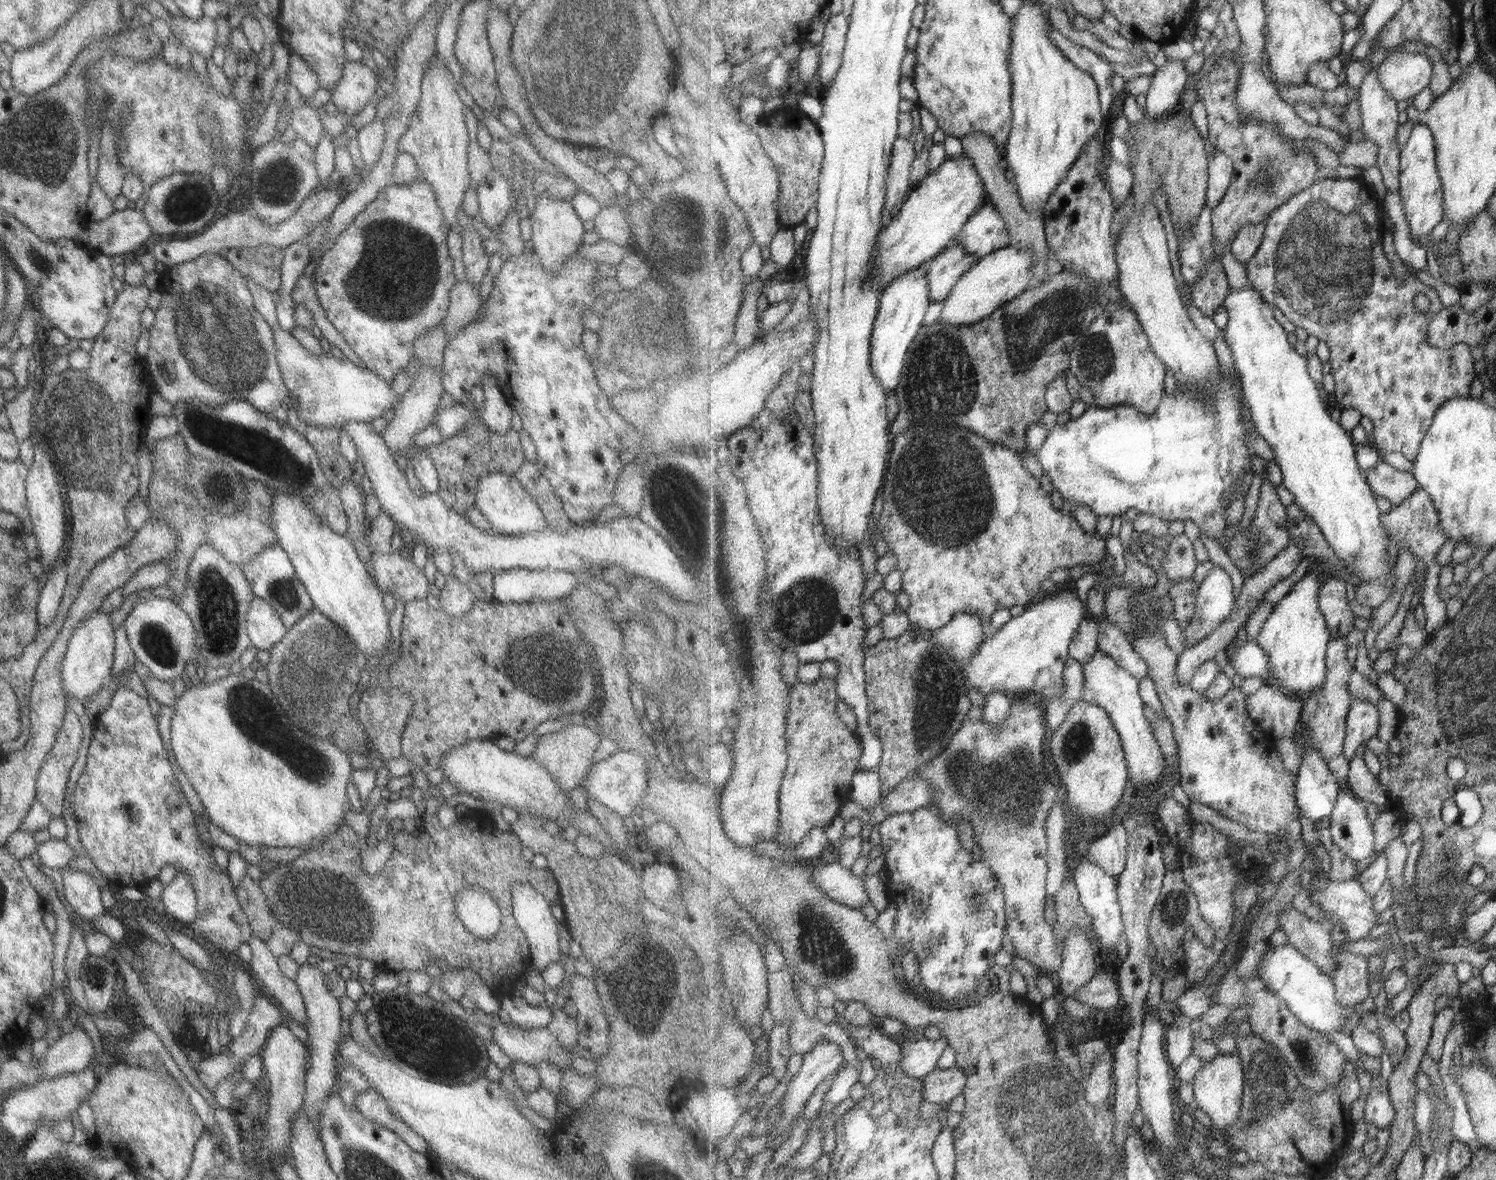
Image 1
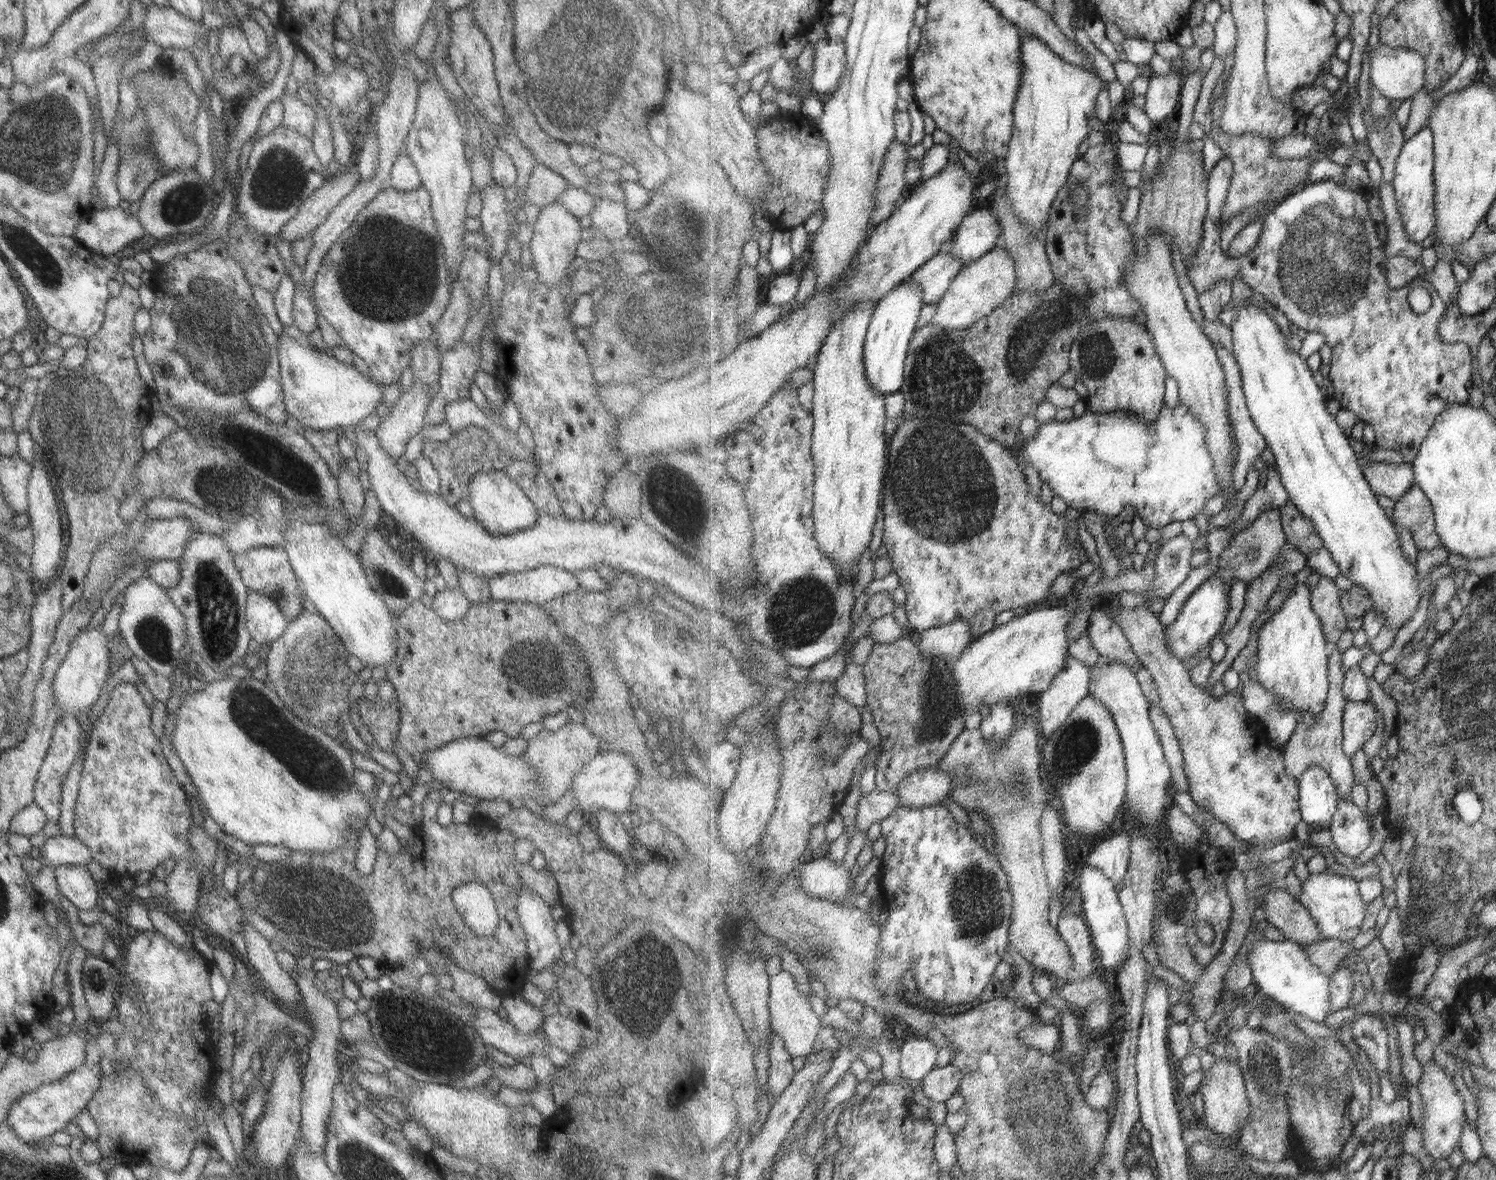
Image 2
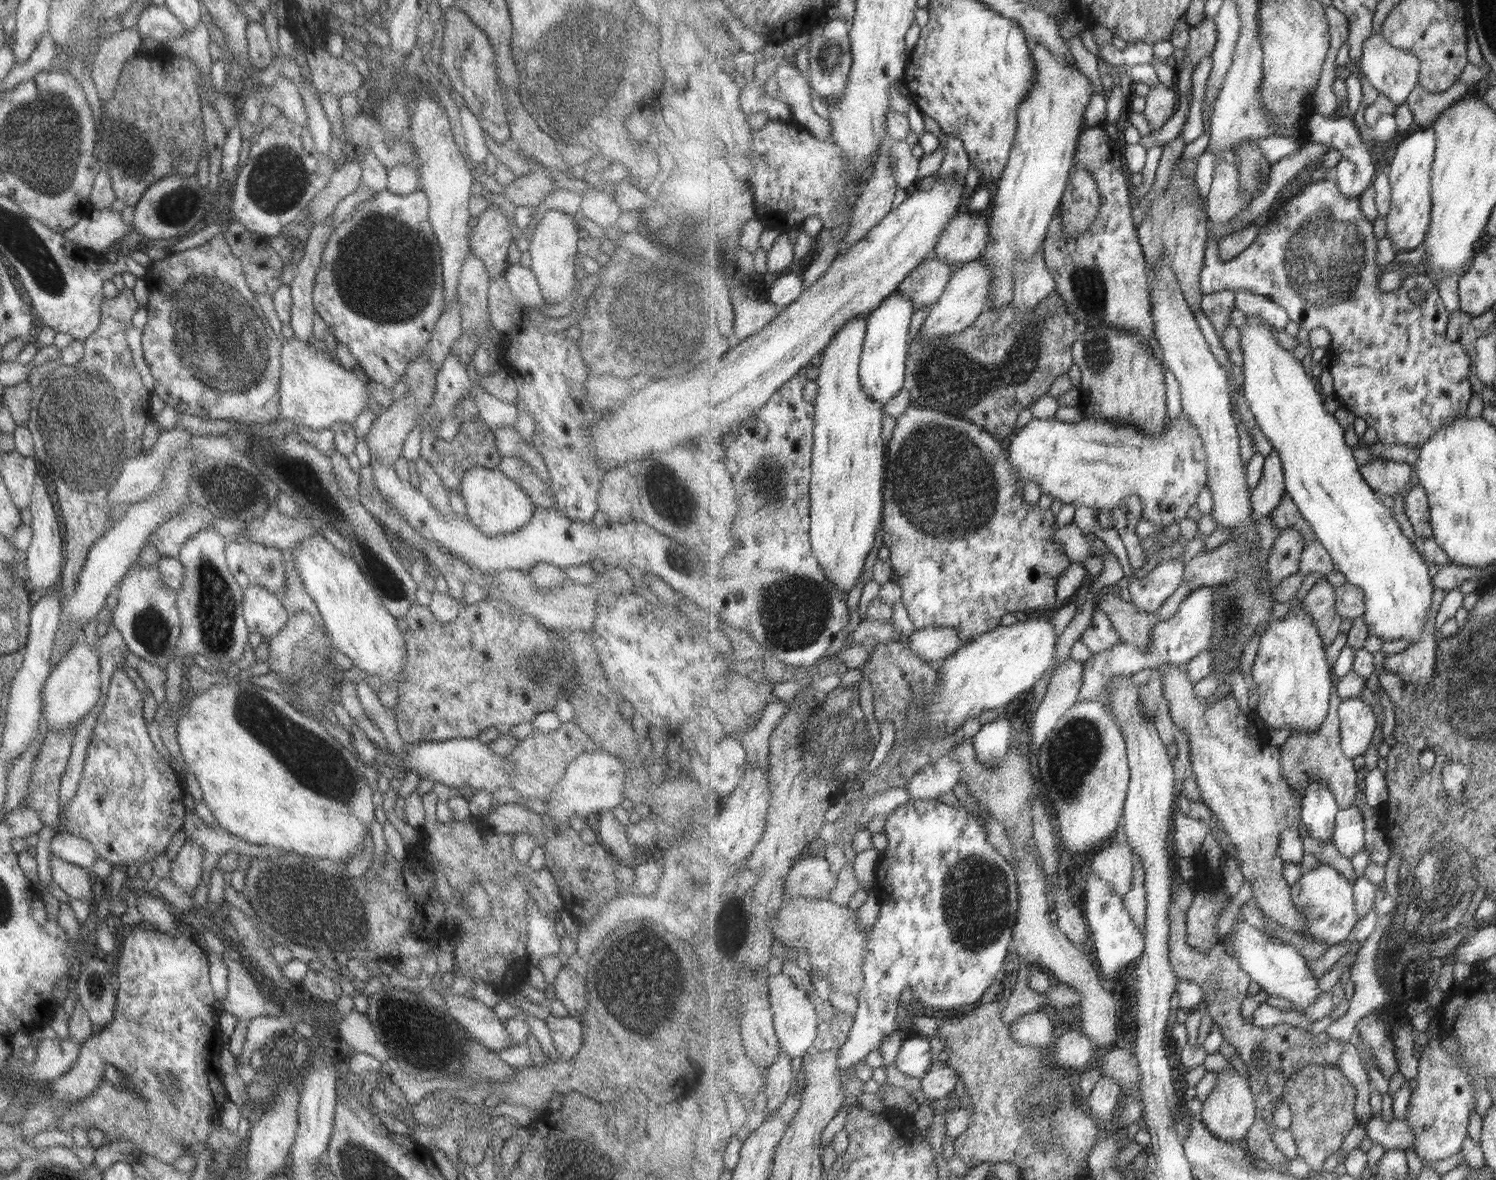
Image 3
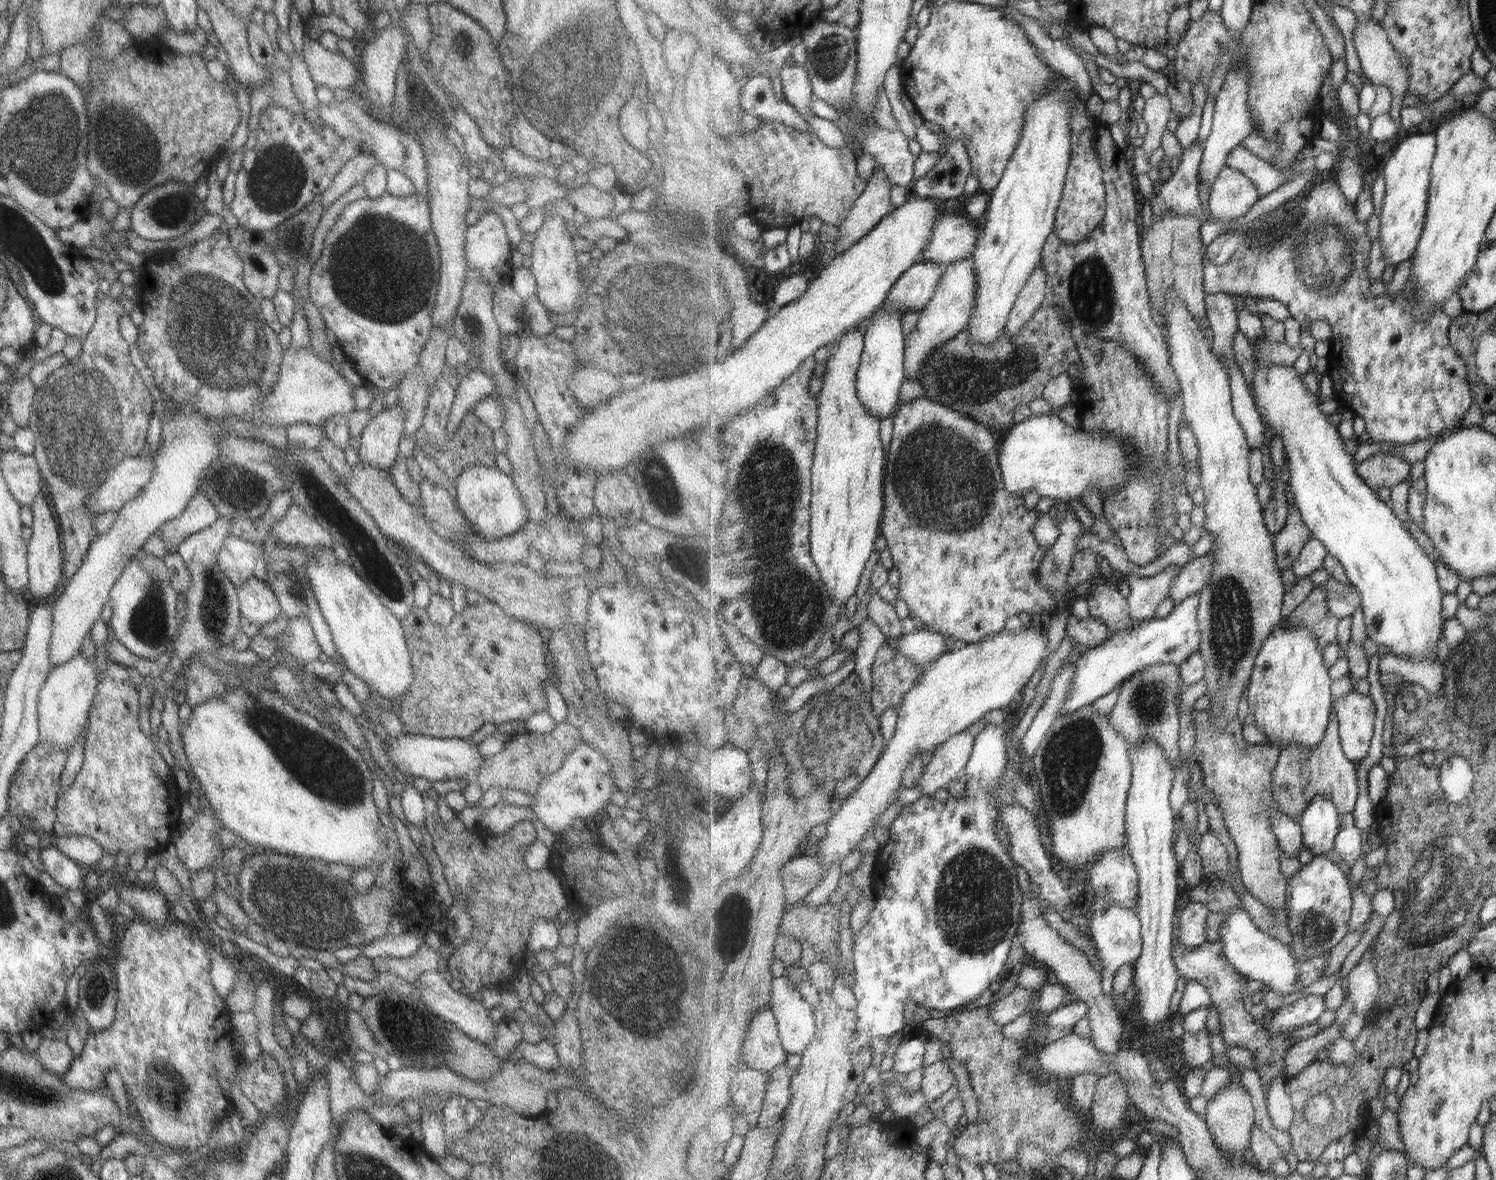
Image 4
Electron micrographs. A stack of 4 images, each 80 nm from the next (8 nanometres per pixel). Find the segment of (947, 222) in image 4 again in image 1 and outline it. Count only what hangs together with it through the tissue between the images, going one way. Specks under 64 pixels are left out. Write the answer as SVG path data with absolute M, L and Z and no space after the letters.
M989 200L963 227L958 243L979 259L1007 247L1011 240L1006 219Z

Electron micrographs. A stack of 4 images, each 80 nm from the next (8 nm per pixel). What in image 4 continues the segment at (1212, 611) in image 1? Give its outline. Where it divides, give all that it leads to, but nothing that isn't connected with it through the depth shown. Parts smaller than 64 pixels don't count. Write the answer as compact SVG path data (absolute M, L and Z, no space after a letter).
M1189 596L1177 605L1175 610L1163 619L1143 621L1130 632L1113 634L1105 644L1091 648L1076 661L1072 695L1062 708L1063 713L1072 713L1084 706L1091 705L1095 700L1113 692L1120 682L1128 680L1134 674L1154 666L1155 664L1176 664L1181 666L1192 654L1202 648L1202 626L1199 622L1199 605L1201 596Z

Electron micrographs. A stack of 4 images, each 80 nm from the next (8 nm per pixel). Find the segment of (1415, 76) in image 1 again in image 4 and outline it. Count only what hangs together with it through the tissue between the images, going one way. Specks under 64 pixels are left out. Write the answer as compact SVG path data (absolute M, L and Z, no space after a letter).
M1366 20L1366 22L1358 22L1353 29L1353 42L1361 62L1361 68L1367 79L1375 86L1386 86L1391 90L1393 95L1392 109L1390 115L1400 126L1403 124L1401 115L1404 107L1405 97L1408 95L1410 85L1410 62L1405 58L1401 51L1398 51L1388 37L1387 31L1381 22L1375 20Z

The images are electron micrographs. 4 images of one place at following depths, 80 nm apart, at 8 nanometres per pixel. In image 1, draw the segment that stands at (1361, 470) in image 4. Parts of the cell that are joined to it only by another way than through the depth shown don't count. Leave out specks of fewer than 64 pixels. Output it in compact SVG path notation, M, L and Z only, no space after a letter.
M1381 462L1375 469L1366 472L1367 480L1378 497L1387 498L1394 505L1400 505L1421 487L1413 472L1401 472L1387 462Z

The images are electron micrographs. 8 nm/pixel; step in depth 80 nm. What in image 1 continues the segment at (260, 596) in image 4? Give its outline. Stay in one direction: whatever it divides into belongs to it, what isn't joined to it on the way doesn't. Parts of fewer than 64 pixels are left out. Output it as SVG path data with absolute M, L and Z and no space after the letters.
M254 597L246 612L246 635L256 650L269 650L281 640L286 628L279 614L267 602Z

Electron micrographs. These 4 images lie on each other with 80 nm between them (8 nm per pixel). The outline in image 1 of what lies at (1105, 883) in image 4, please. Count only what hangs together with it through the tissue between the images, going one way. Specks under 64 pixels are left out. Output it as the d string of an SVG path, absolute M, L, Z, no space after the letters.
M1122 823L1110 826L1102 837L1088 846L1086 858L1109 876L1118 878L1126 870L1129 842L1130 835Z

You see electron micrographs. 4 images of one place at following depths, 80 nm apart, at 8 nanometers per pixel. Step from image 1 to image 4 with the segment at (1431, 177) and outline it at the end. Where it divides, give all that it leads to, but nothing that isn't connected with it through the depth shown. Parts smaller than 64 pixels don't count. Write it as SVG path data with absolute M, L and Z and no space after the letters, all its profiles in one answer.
M1414 132L1398 145L1384 165L1382 172L1387 181L1387 190L1383 210L1377 215L1381 222L1379 239L1383 241L1388 264L1397 266L1403 260L1410 260L1418 249L1420 238L1426 228L1432 164L1437 149L1436 133Z

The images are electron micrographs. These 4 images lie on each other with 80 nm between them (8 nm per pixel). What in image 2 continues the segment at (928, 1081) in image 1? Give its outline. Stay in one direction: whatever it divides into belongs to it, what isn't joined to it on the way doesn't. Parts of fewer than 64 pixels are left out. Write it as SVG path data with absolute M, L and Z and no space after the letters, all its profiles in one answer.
M953 1064L935 1067L921 1081L923 1094L935 1102L947 1102L951 1096L959 1093L963 1075L962 1070Z

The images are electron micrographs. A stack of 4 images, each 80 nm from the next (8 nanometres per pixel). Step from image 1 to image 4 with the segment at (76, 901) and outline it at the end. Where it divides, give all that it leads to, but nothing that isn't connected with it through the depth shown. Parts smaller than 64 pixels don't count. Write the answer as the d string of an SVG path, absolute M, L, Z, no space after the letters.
M55 847L41 849L39 861L51 882L55 882L65 891L84 891L82 881L84 869L63 857Z

